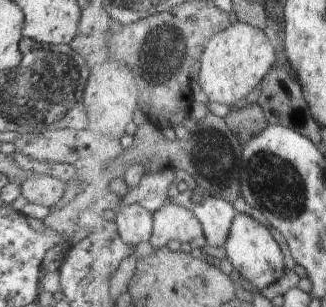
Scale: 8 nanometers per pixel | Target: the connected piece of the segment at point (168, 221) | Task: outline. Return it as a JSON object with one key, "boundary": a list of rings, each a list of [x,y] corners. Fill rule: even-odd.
{"boundary":[[[171,202],[155,215],[155,233],[151,244],[157,250],[168,248],[168,243],[179,240],[181,242],[189,242],[193,248],[202,248],[209,244],[209,240],[205,231],[204,223],[193,213],[188,207]]]}

